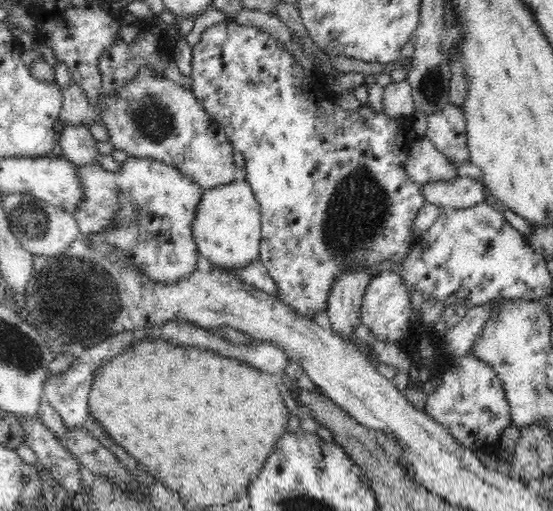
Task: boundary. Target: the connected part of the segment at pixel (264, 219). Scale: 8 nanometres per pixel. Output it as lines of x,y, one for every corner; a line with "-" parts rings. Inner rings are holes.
232,20
213,24
203,31
198,42
192,47
192,72
189,73
189,76
193,81
190,92
204,107
207,115
222,126
234,151
239,151
245,158
245,180
249,182
260,205
262,237
259,257
270,278
277,283
277,290
279,290
277,298
281,302
292,310
297,310
297,313
303,316
307,316
309,313
313,319
324,321
331,287
343,270
363,267
373,271
372,269
381,263
401,264
405,261
405,257
409,257
409,251
415,249
415,245
419,241
419,237
415,237
411,232
411,227
417,212
425,205
426,201
421,191
423,183
411,181
406,172
410,145
416,138
424,136
414,130
412,124
416,120
414,116
389,117
384,111
377,112
369,105
355,111
343,109
335,104
336,98
333,97
333,92
330,92
329,89
330,81
324,74
319,73
316,74
316,77
313,76
305,67
301,66
297,55
291,55
291,52
277,42
277,39
273,38
269,32
263,31
259,27
241,25

